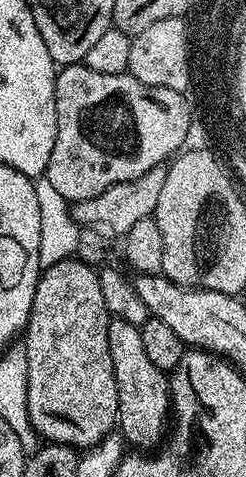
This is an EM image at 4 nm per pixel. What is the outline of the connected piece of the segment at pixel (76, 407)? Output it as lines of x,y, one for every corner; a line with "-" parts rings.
72,258
40,271
21,347
27,352
29,366
29,422
44,441
67,445
74,450
90,450
116,427
119,399
113,374
113,358
109,358
110,325
99,274
92,265
82,264
77,258

